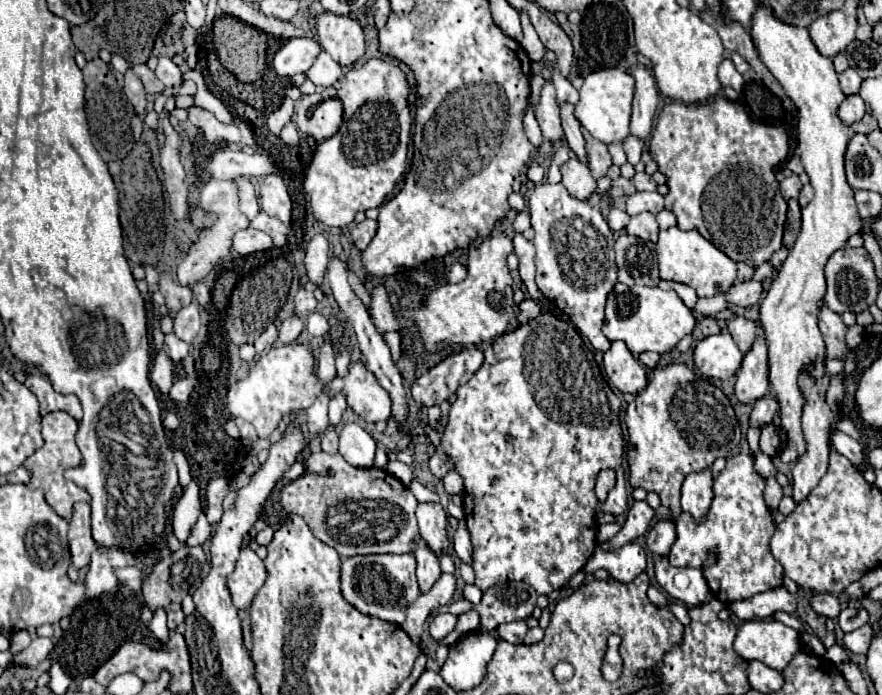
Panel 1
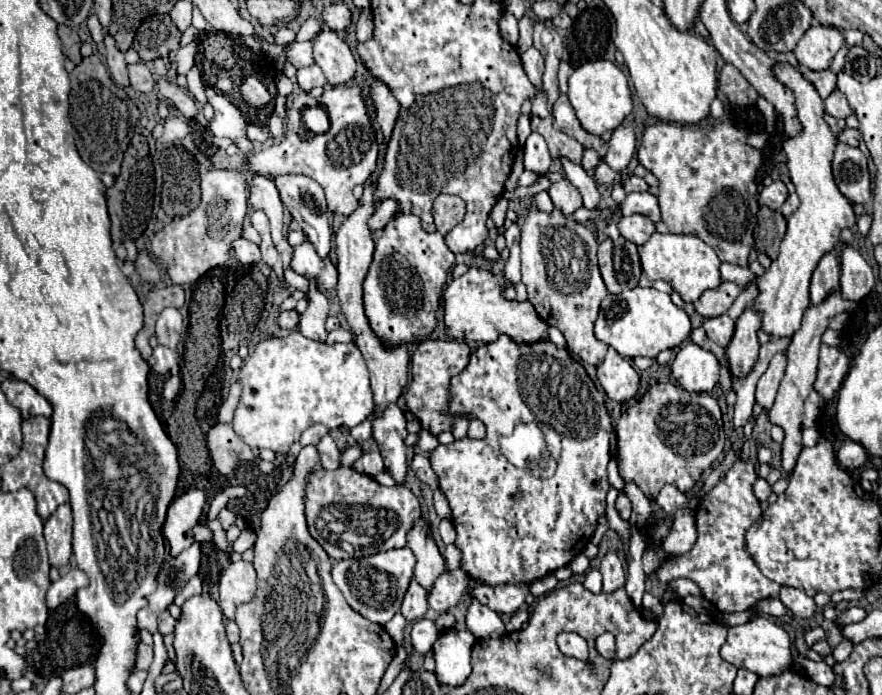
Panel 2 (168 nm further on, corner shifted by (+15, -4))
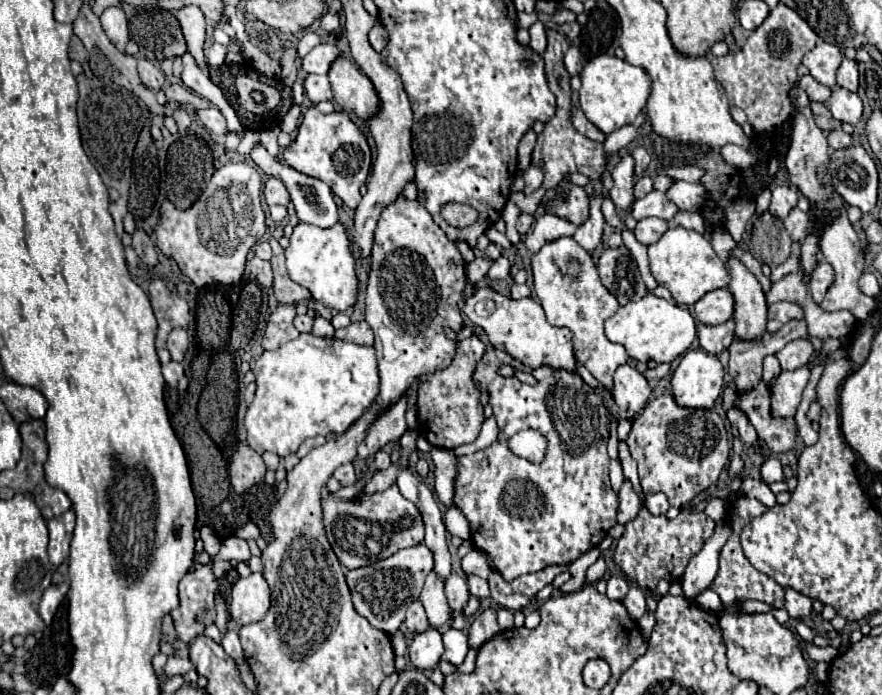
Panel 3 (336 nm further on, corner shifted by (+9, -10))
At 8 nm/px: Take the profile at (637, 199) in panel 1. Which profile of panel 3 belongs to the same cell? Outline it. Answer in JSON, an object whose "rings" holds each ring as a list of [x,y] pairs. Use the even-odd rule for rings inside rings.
{"rings":[[[655,189],[651,193],[647,193],[643,199],[637,199],[631,207],[631,215],[637,221],[641,221],[645,217],[659,217],[659,219],[669,221],[675,217],[677,211],[679,211],[677,205],[673,201],[669,201],[665,193],[655,191]]]}

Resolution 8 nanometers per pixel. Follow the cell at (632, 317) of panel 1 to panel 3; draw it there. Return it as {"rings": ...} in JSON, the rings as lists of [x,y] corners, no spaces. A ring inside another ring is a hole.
{"rings":[[[645,295],[639,301],[629,301],[625,307],[619,307],[617,313],[605,321],[605,335],[609,341],[623,345],[627,355],[635,361],[647,363],[651,359],[655,363],[671,363],[691,347],[697,329],[687,309],[681,309],[667,299]]]}

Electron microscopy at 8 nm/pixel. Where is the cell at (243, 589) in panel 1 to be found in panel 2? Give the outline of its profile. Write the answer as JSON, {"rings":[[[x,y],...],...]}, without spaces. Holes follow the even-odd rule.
{"rings":[[[243,559],[231,561],[231,565],[219,577],[219,605],[227,619],[235,619],[235,609],[255,597],[257,579],[251,563]]]}

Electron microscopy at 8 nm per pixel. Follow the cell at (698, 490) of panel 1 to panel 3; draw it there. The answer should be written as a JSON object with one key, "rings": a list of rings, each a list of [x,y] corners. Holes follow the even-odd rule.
{"rings":[[[653,493],[653,495],[647,495],[647,497],[645,497],[645,507],[647,507],[649,513],[653,513],[653,515],[667,513],[667,509],[669,509],[667,495],[665,495],[665,493]]]}

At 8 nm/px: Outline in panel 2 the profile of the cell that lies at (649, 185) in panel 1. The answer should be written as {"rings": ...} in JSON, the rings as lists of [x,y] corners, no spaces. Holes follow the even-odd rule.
{"rings":[[[631,175],[627,181],[623,181],[623,187],[625,187],[627,193],[633,193],[633,191],[647,191],[647,189],[649,189],[649,185],[645,183],[645,179],[635,177],[635,175]]]}

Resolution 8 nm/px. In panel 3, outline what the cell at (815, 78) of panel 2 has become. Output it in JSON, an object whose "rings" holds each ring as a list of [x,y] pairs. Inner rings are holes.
{"rings":[[[803,75],[803,77],[799,79],[799,85],[805,89],[805,93],[809,95],[811,101],[825,103],[825,101],[831,97],[831,89],[827,89],[825,85],[819,85],[811,75]]]}

